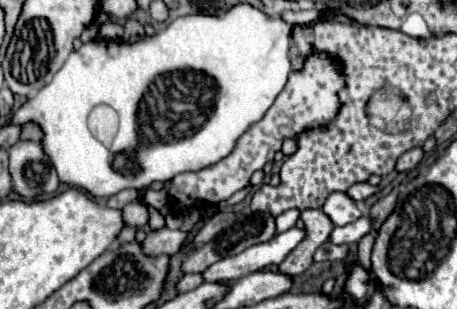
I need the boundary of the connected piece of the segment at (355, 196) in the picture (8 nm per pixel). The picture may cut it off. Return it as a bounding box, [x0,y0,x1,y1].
[346,182,376,202]

